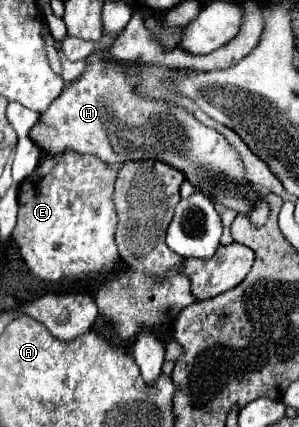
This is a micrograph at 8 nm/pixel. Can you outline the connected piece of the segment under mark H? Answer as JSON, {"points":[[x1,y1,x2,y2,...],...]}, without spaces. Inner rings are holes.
{"points":[[92,52,86,58,86,70,80,78,76,78,64,92,48,106,46,112,40,114,38,122,32,126,28,138,42,150,54,156,62,156,66,152,76,152,76,154,88,154,96,156,106,164,122,164,128,160,160,160,166,164,172,164,184,176,202,192,206,192,208,198,222,202,224,206,240,212,240,214,250,214,254,202,258,196,254,194,252,186,244,178,244,166,240,156,232,150,232,146,224,140,222,134,216,130,200,124,190,112,182,108,170,108,164,102,154,102,146,98,138,98,132,88,134,84,124,78,124,70,134,68,128,64,122,64,118,60,112,60,106,52]]}

